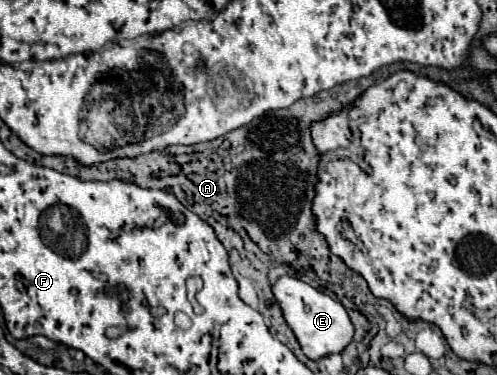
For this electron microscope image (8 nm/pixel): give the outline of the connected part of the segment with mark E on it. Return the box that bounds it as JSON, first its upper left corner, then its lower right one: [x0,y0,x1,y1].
[272,275,354,359]

